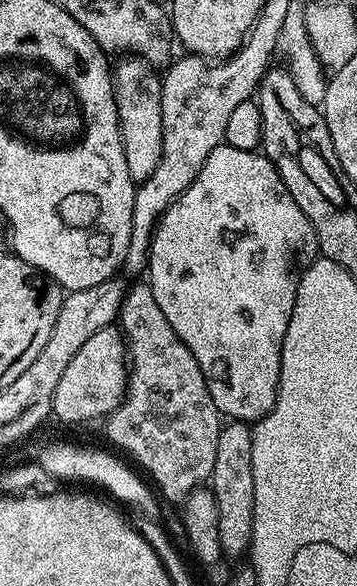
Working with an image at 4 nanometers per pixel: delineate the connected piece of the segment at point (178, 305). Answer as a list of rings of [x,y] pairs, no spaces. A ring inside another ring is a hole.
[[[222,142],[218,148],[211,150],[195,182],[191,182],[191,186],[187,186],[184,194],[161,216],[161,221],[158,222],[153,232],[153,241],[149,251],[147,283],[151,294],[155,294],[155,302],[159,302],[159,310],[163,310],[167,322],[171,322],[171,330],[175,330],[175,334],[183,338],[187,350],[195,354],[195,362],[199,362],[199,370],[203,370],[207,390],[211,390],[211,398],[215,398],[215,406],[221,412],[222,417],[233,422],[256,422],[262,420],[275,406],[283,338],[287,334],[287,322],[291,322],[291,310],[295,306],[297,287],[307,266],[312,260],[318,259],[318,256],[317,235],[307,214],[299,210],[299,202],[295,202],[287,186],[283,186],[283,178],[279,178],[279,170],[275,170],[275,166],[260,151],[235,150],[235,146]]]

